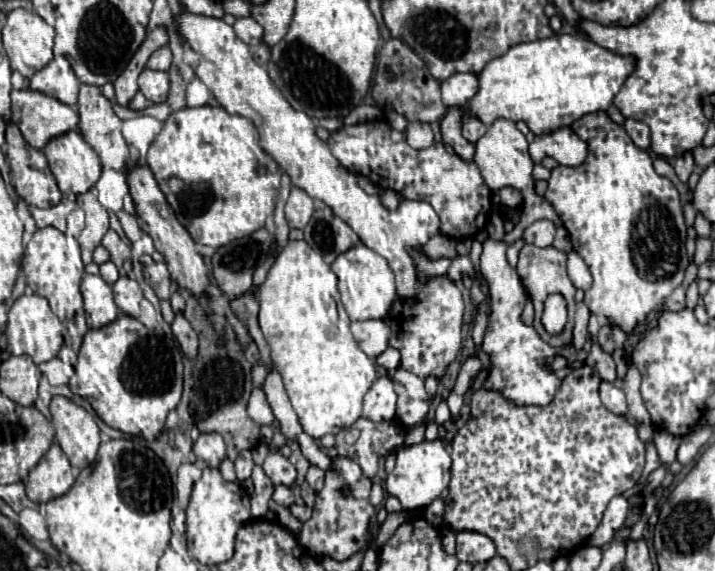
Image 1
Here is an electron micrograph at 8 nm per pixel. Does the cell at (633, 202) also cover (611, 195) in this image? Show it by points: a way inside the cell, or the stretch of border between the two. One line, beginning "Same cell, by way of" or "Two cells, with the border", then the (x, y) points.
Same cell, by way of (631, 192)

